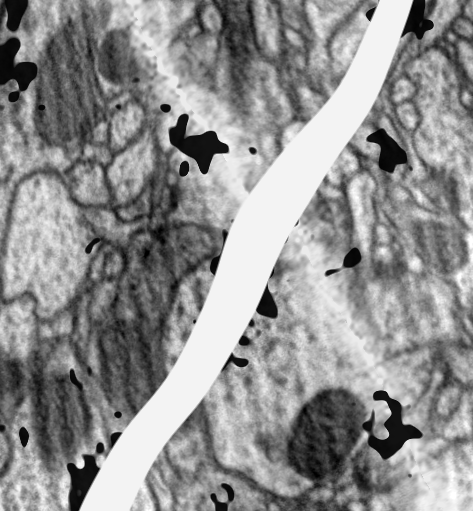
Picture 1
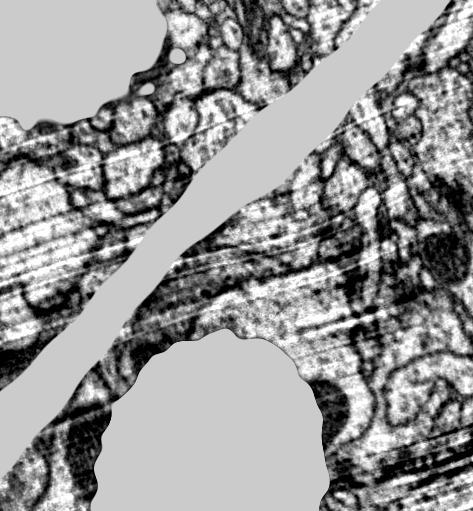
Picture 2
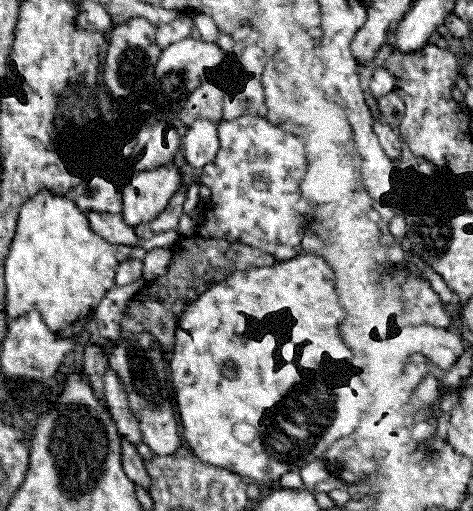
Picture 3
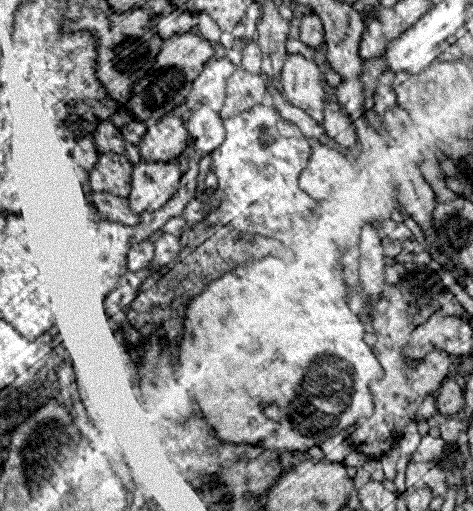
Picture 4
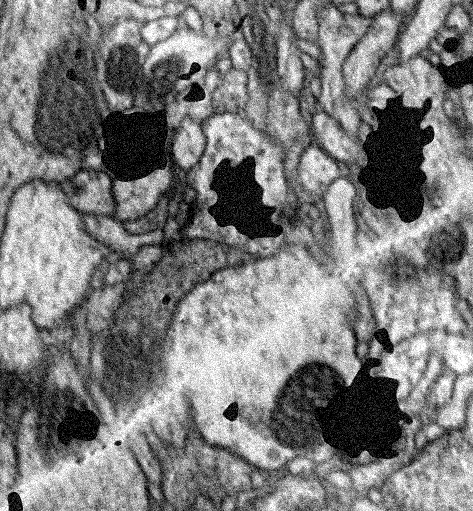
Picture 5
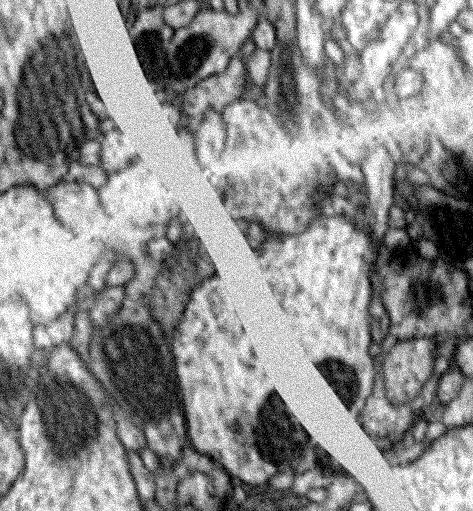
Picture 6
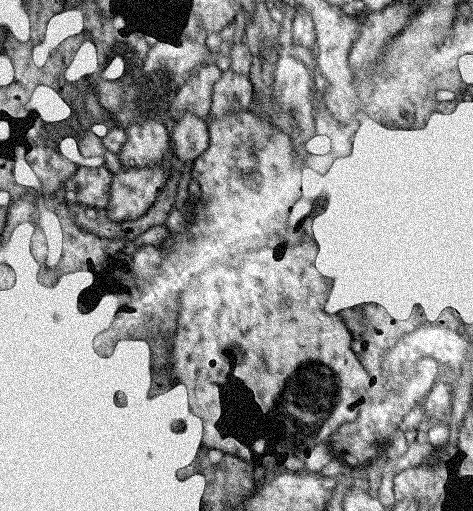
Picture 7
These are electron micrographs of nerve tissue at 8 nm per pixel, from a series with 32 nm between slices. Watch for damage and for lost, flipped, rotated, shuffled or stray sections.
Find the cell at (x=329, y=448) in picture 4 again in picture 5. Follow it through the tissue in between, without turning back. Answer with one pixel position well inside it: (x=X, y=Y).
(x=325, y=453)

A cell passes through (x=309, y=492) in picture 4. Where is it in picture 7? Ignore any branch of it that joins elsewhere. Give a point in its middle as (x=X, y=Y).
(x=296, y=502)

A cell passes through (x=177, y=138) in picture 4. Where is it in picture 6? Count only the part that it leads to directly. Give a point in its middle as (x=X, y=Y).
(x=122, y=146)

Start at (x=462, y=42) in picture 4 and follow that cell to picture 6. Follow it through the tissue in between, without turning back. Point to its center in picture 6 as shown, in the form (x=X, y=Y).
(x=468, y=20)

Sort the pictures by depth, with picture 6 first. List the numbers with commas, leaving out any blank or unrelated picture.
6, 1, 5, 2, 3, 7, 4

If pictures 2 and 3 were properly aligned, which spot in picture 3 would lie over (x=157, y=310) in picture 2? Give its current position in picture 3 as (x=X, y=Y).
(x=146, y=308)

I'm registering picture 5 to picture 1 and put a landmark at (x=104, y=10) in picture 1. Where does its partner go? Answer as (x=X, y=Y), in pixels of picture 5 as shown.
(x=111, y=23)

